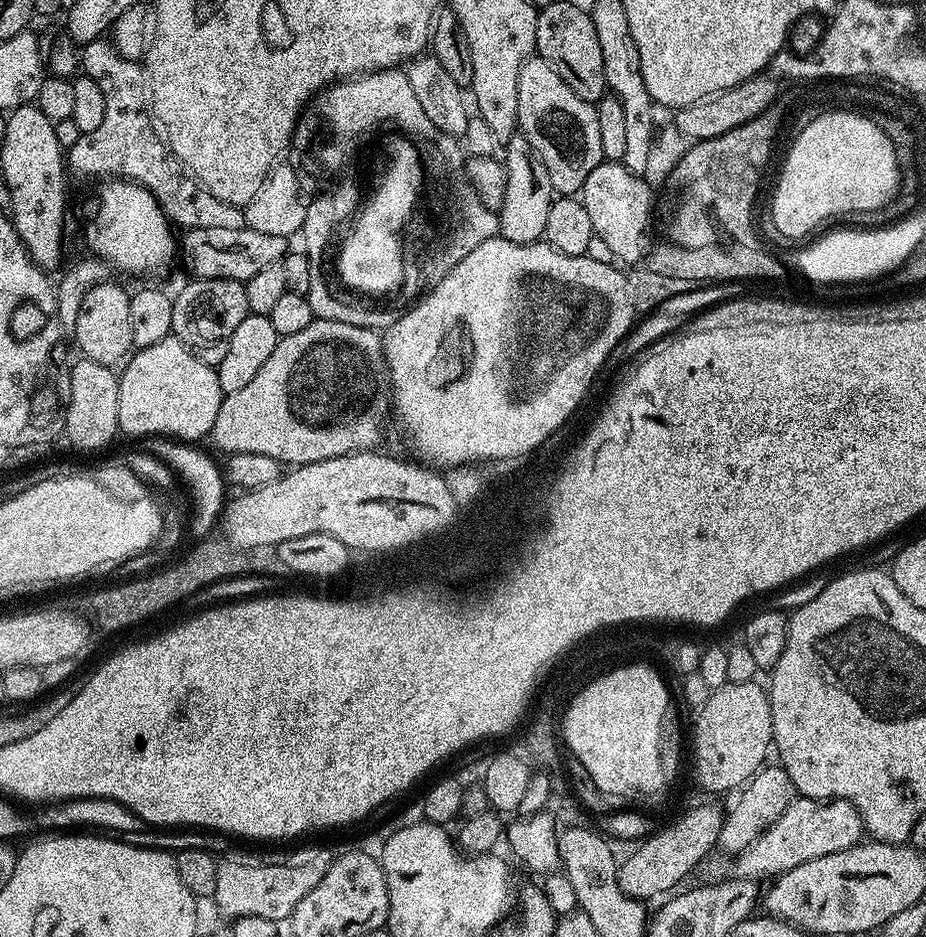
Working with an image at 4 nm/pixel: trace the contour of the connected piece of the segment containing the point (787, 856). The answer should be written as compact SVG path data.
M798 798L790 806L786 806L786 814L770 826L750 846L735 853L731 875L747 880L759 881L760 876L775 878L786 870L794 870L802 862L810 862L814 858L822 858L825 854L834 854L838 850L846 850L850 846L861 843L865 835L864 823L858 810L848 800L809 800Z

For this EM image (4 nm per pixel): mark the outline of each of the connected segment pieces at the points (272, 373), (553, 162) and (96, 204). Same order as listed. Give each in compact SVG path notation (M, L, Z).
M313 318L306 330L298 330L298 334L281 336L274 346L274 354L266 361L262 370L242 390L234 390L227 393L220 403L218 418L214 418L214 426L210 433L213 440L225 454L241 452L242 454L264 454L274 458L284 466L299 466L301 464L313 464L339 456L349 456L351 452L372 450L384 436L384 427L390 420L390 381L388 378L388 363L384 357L384 342L381 333L374 327L367 327L363 323L351 324L350 322L324 321Z
M538 54L529 56L518 74L518 132L538 154L553 189L560 194L579 193L594 166L605 163L597 105L578 98L570 86Z
M108 178L104 184L88 201L84 204L84 216L88 221L84 224L84 236L88 239L88 244L93 253L111 264L113 269L124 272L133 272L140 276L143 272L160 272L163 268L168 268L172 264L172 259L178 256L178 240L172 237L173 225L168 219L168 215L158 206L154 194L146 190L140 184L134 184L131 180L119 178Z

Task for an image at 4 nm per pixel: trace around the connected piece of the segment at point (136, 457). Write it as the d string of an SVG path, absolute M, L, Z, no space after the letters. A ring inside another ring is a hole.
M147 437L145 439L144 444L147 446L139 446L138 444L133 445L130 449L132 451L132 462L134 464L144 464L144 466L148 466L150 470L152 470L152 466L154 466L154 462L156 462L156 468L162 468L158 466L159 462L162 464L166 464L171 471L173 471L177 479L183 485L186 485L187 491L189 493L191 505L192 505L192 513L191 513L191 522L189 524L189 535L193 537L193 539L201 540L209 537L213 532L211 532L216 524L219 523L221 514L226 506L226 495L224 496L224 486L226 487L226 480L224 477L223 469L221 465L219 466L214 462L213 458L206 454L204 451L198 449L197 445L186 443L185 441L177 441L172 438L163 437Z

